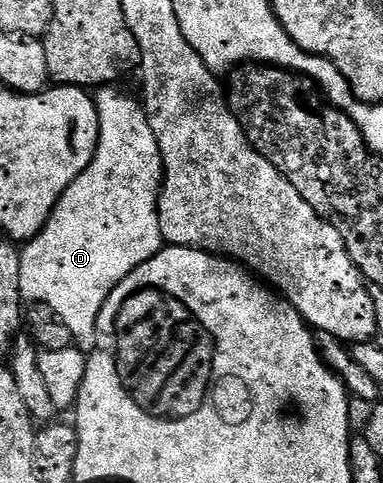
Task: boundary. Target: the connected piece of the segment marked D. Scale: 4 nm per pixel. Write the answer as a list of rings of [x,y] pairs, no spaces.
[[[99,87],[93,93],[95,106],[99,112],[99,146],[95,157],[73,179],[73,183],[63,192],[55,204],[51,218],[45,227],[22,246],[21,291],[24,302],[48,305],[65,319],[71,340],[78,348],[90,351],[95,348],[95,324],[101,315],[105,299],[141,263],[153,259],[165,242],[159,222],[159,190],[163,188],[163,156],[149,127],[146,108],[135,101],[119,87]]]

